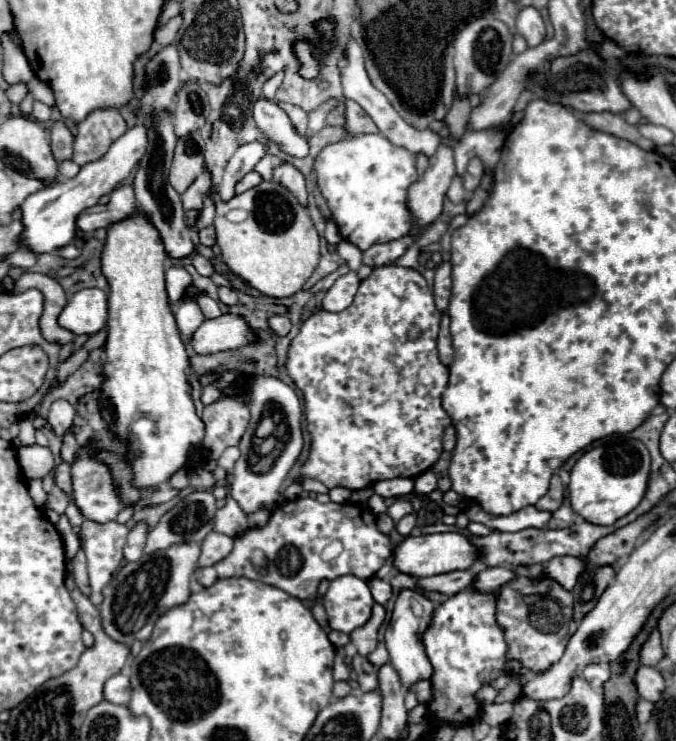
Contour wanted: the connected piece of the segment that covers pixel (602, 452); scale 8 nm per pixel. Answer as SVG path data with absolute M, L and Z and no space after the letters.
M611 436L601 446L587 450L573 466L569 480L571 508L587 522L609 526L629 514L645 496L651 458L641 440L631 436Z

